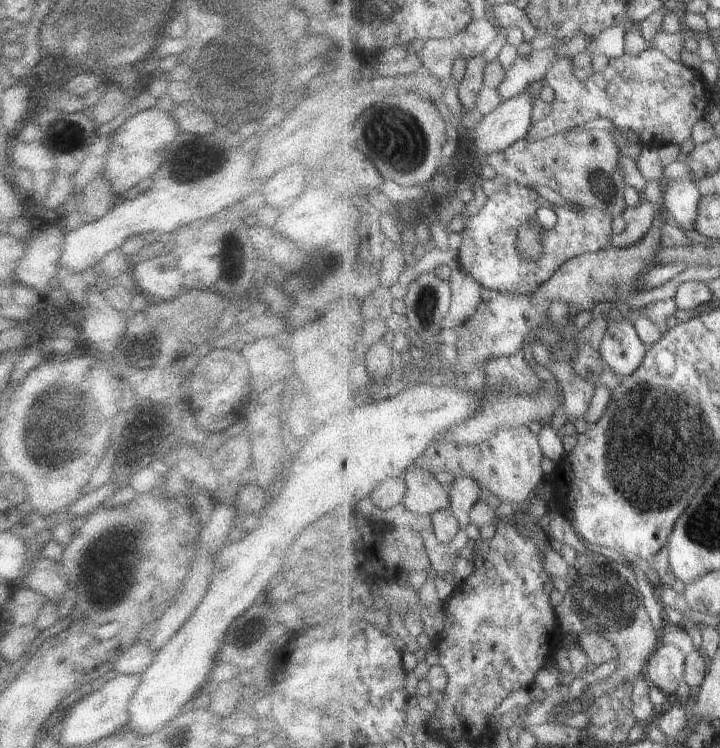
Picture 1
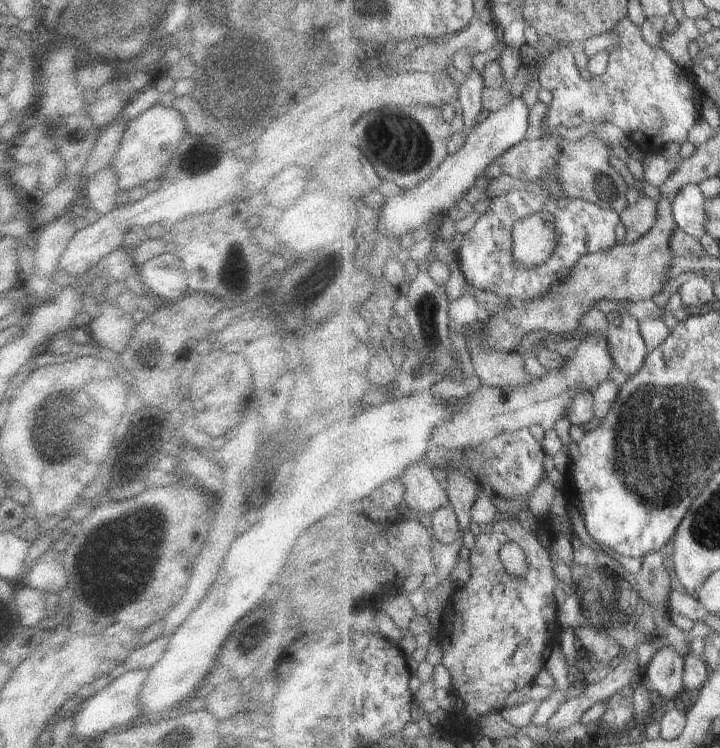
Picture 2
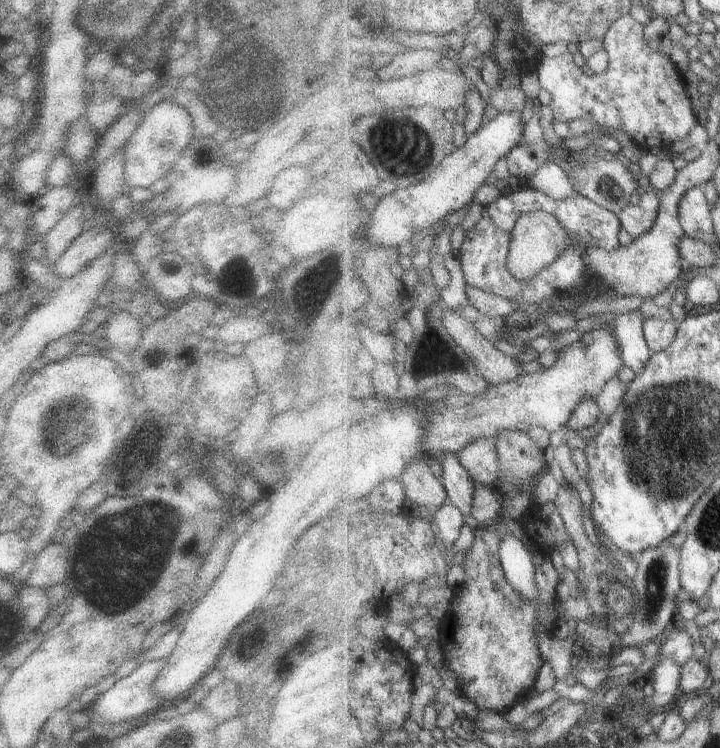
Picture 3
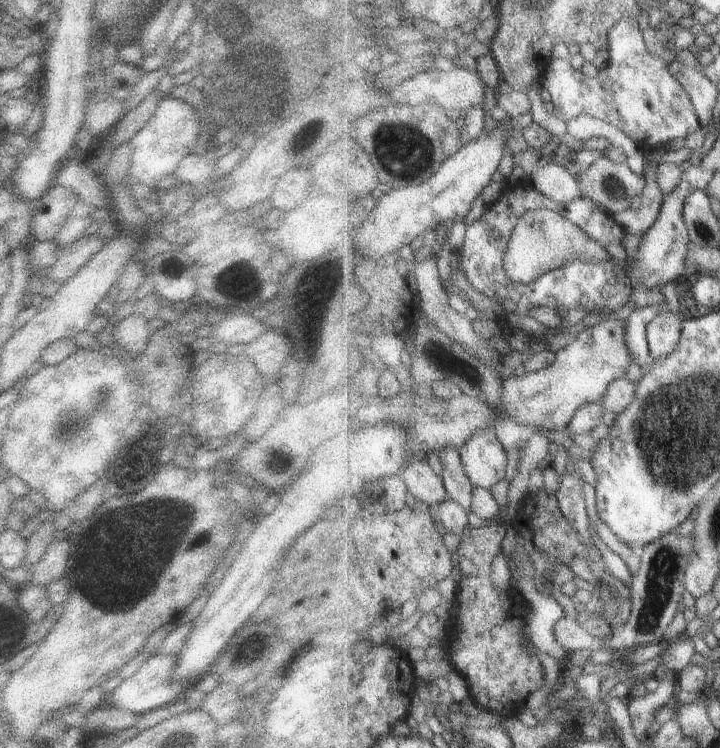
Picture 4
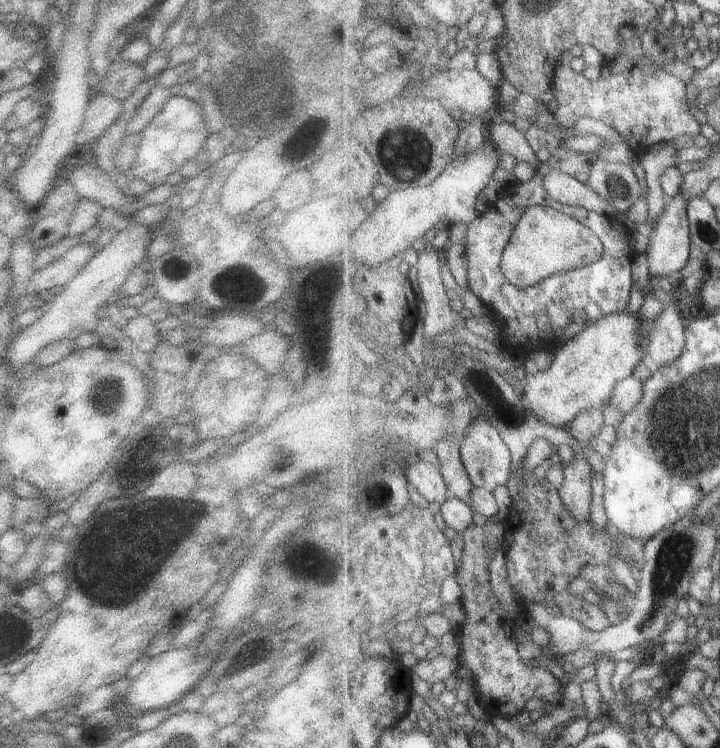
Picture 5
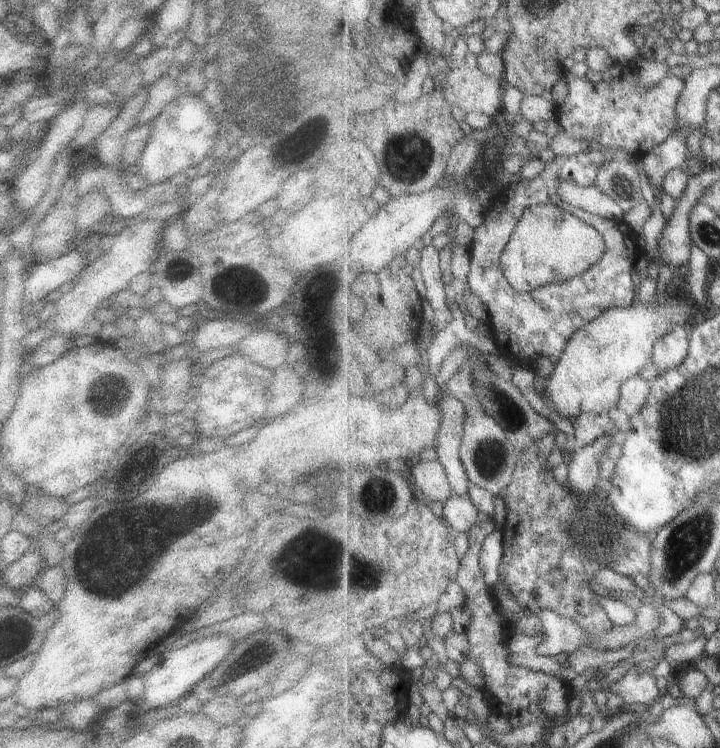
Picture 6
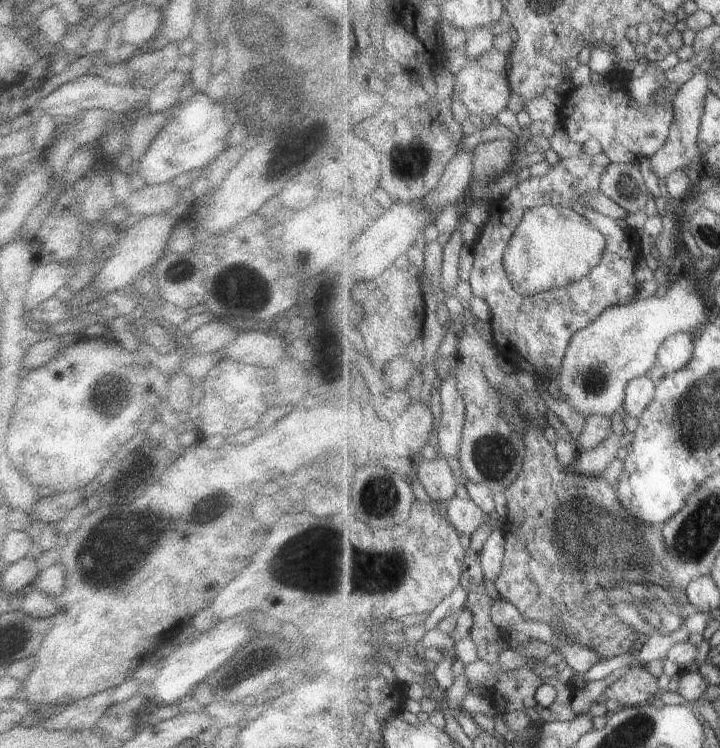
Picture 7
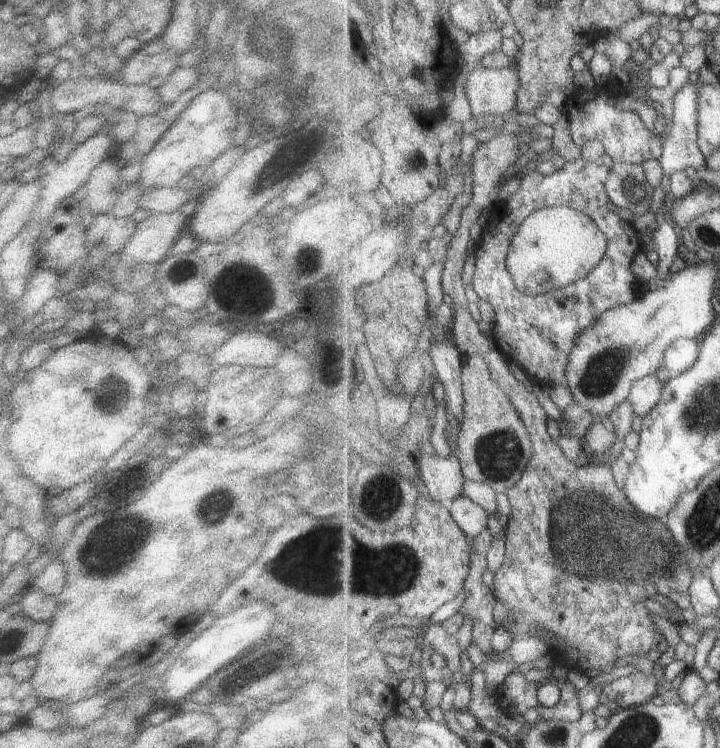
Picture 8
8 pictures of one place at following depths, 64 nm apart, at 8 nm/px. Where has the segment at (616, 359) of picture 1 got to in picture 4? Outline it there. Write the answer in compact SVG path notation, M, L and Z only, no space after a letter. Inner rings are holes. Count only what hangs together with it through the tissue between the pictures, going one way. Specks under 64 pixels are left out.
M650 304L635 309L628 318L625 318L627 326L627 346L631 348L631 354L635 356L635 364L645 367L647 358L650 358L650 347L646 338L647 326L662 313L660 304Z

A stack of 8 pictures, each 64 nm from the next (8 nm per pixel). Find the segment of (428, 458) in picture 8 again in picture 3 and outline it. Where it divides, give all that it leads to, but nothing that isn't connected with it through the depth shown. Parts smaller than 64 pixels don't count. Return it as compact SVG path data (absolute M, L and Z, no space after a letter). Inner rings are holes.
M426 457L411 462L399 478L405 485L408 509L415 510L419 506L438 509L448 503L445 485L433 476Z

